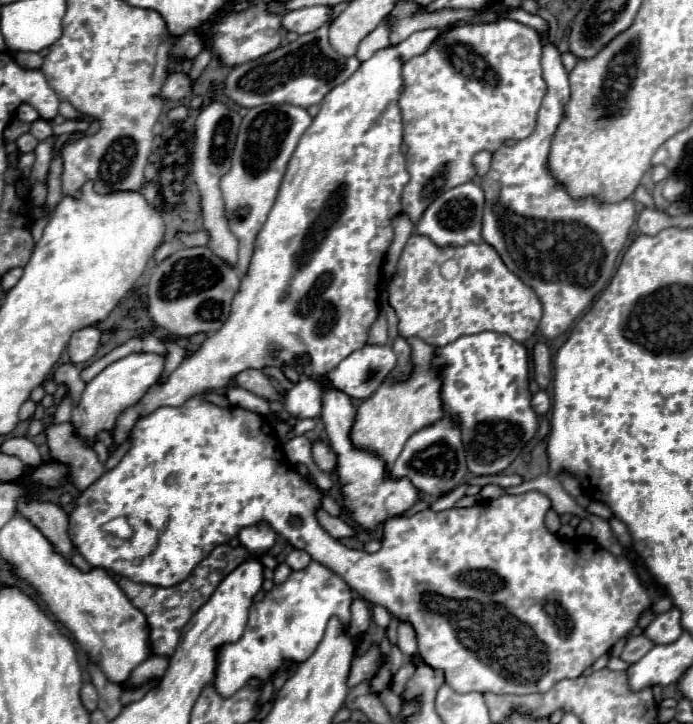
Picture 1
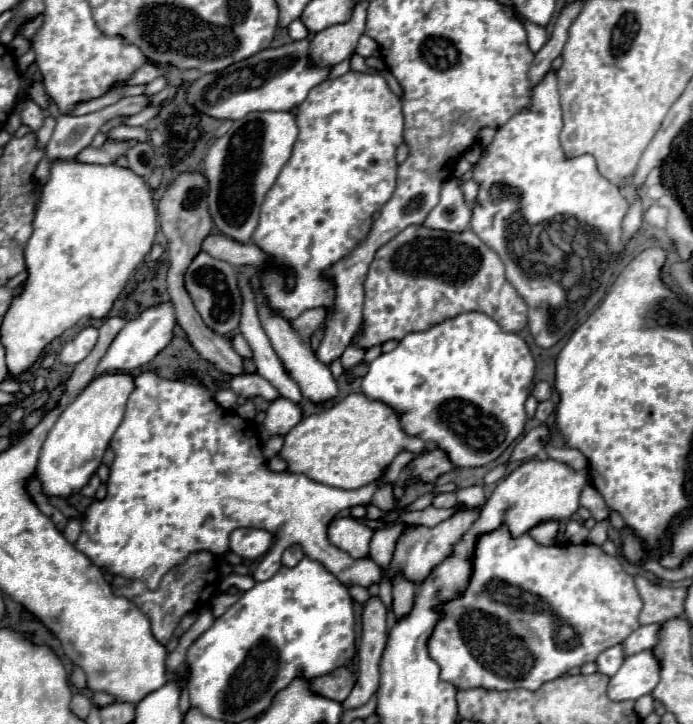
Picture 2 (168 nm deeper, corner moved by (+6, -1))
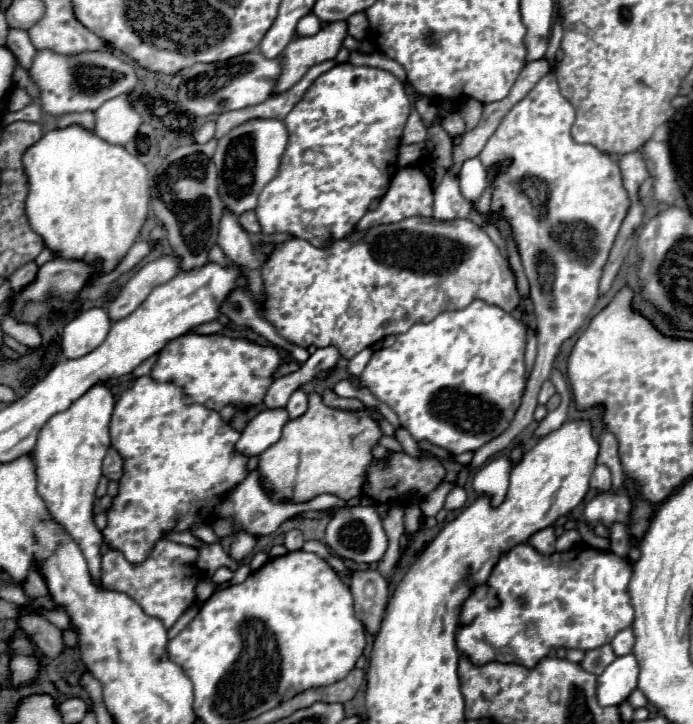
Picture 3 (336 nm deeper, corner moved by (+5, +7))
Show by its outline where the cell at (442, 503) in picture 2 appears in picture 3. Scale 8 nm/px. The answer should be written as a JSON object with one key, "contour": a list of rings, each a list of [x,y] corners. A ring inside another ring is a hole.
{"contour":[[[455,486],[450,490],[446,496],[446,502],[444,502],[444,508],[446,510],[456,510],[456,508],[462,508],[464,502],[467,500],[467,493],[464,488]]]}

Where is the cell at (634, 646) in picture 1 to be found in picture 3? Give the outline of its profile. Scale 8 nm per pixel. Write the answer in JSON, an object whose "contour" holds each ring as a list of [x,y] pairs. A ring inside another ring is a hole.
{"contour":[[[610,644],[606,646],[600,646],[600,648],[594,648],[594,650],[588,650],[584,660],[580,662],[580,666],[586,670],[586,672],[592,672],[596,676],[600,676],[600,672],[604,672],[604,668],[608,664],[612,664],[612,660],[616,660],[616,654],[612,650]]]}

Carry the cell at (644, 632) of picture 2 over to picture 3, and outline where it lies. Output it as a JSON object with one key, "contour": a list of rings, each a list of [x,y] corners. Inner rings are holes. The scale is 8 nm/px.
{"contour":[[[624,628],[622,632],[618,632],[612,640],[612,648],[616,652],[616,656],[624,656],[624,654],[630,654],[632,648],[634,648],[634,630],[632,628]]]}

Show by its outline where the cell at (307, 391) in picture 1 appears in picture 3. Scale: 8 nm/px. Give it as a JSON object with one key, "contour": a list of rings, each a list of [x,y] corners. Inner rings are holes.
{"contour":[[[266,408],[258,412],[242,430],[242,438],[238,440],[236,450],[244,452],[246,456],[262,454],[280,438],[280,432],[288,420],[290,416],[286,408]]]}

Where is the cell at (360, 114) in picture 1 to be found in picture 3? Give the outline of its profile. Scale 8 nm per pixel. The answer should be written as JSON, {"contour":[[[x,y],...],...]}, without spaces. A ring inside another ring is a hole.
{"contour":[[[344,62],[318,76],[302,100],[284,118],[290,134],[288,148],[284,152],[278,176],[264,186],[256,206],[262,234],[286,232],[308,240],[318,248],[328,248],[336,240],[346,238],[354,230],[360,216],[368,212],[370,204],[388,190],[388,184],[398,168],[396,156],[408,114],[410,100],[404,86],[388,70]]]}

